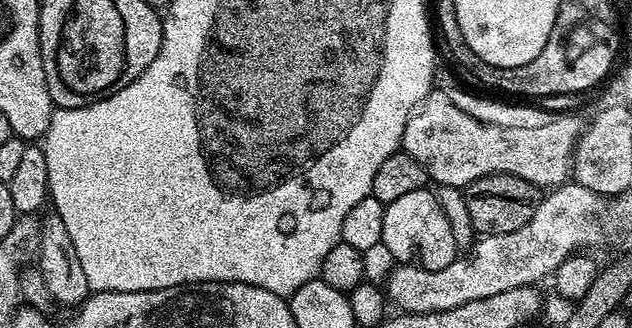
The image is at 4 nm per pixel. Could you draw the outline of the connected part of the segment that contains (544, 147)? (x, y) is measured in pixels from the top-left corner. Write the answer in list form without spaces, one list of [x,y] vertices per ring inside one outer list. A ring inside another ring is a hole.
[[[431,90],[425,101],[419,103],[418,109],[408,117],[408,125],[404,125],[401,145],[401,150],[407,151],[412,157],[416,157],[416,161],[420,161],[420,165],[424,165],[427,176],[435,184],[443,187],[461,187],[465,189],[470,183],[489,175],[512,174],[523,178],[524,181],[534,183],[538,188],[553,189],[562,186],[563,183],[571,178],[574,147],[578,144],[578,138],[581,137],[584,130],[584,119],[581,119],[581,114],[574,111],[544,111],[538,105],[530,105],[533,107],[509,107],[506,103],[493,103],[490,99],[473,99],[470,95],[449,95],[446,91],[438,90]]]

